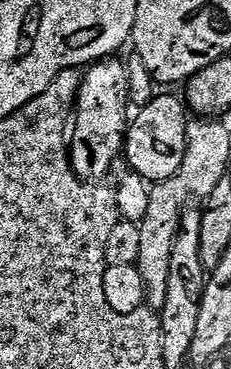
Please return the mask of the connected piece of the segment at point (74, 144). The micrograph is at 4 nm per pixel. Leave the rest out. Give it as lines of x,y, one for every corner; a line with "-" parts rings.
111,56
103,61
95,62
82,75
82,87
78,90
76,109
72,114
72,130
68,138
70,151
70,167
76,171
83,180
102,180
106,173
114,166
114,161
119,160
124,150
128,115
126,116
126,66
117,62
117,57

